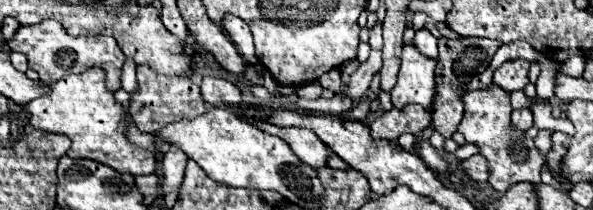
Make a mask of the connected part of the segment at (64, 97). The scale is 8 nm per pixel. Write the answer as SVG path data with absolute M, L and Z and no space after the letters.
M95 68L95 70L89 70L87 74L81 74L81 76L71 76L71 78L65 78L63 82L55 82L51 84L51 94L43 96L43 98L37 98L35 102L29 102L25 106L25 110L31 114L31 124L39 130L45 130L45 132L57 132L57 134L65 134L71 138L71 150L67 152L71 158L89 158L89 160L97 160L101 164L107 164L111 166L113 170L117 172L129 172L133 176L139 176L139 174L153 174L155 168L157 168L157 148L141 148L141 146L135 146L127 140L127 120L125 120L125 108L115 100L113 92L107 90L105 86L105 70L101 68Z

